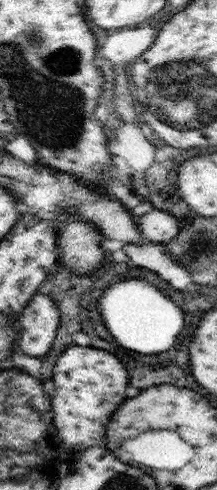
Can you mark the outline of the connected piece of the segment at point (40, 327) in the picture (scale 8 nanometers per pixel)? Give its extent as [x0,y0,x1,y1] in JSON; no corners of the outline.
[16,290,59,357]

